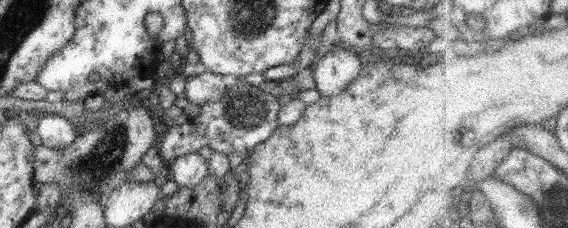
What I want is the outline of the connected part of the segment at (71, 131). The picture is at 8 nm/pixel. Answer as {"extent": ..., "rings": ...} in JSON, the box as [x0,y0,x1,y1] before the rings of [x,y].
{"extent":[36,112,78,148],"rings":[[[50,112],[41,114],[36,132],[40,135],[44,146],[51,148],[65,148],[72,144],[78,135],[71,119]]]}

